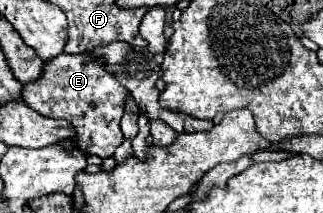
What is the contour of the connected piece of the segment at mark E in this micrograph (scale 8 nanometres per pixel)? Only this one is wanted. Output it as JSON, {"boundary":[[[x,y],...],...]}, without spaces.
{"boundary":[[[59,54],[43,62],[43,74],[35,82],[27,82],[21,90],[27,106],[43,116],[63,118],[75,126],[75,142],[79,150],[97,154],[99,158],[113,156],[115,148],[123,142],[119,120],[123,116],[123,102],[127,88],[121,86],[111,72],[101,66],[101,60],[81,54]]]}

